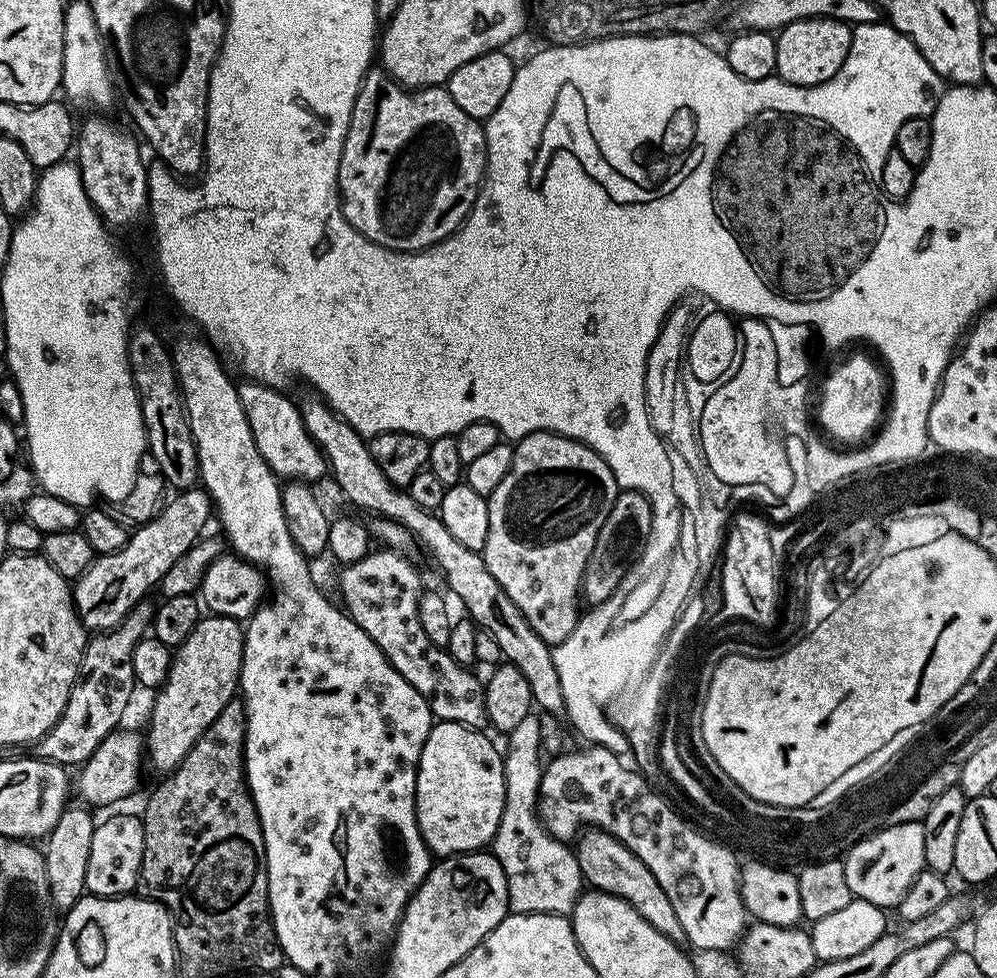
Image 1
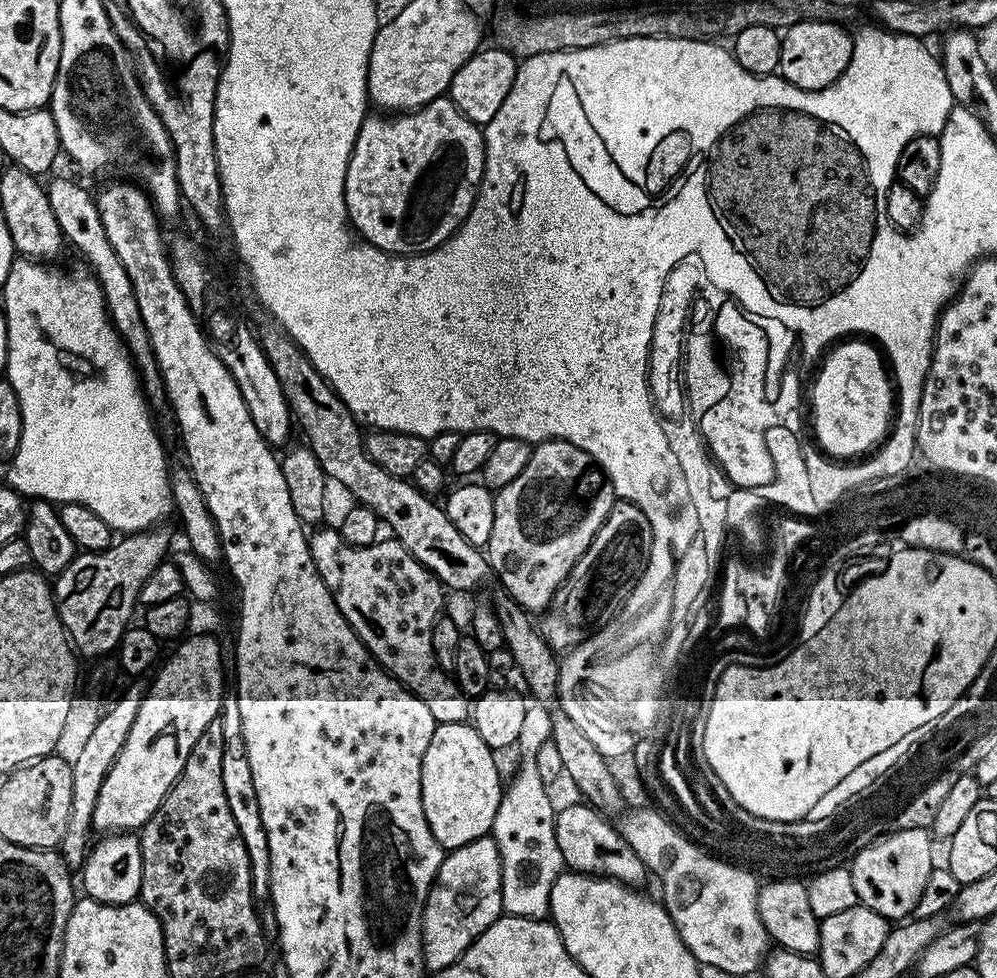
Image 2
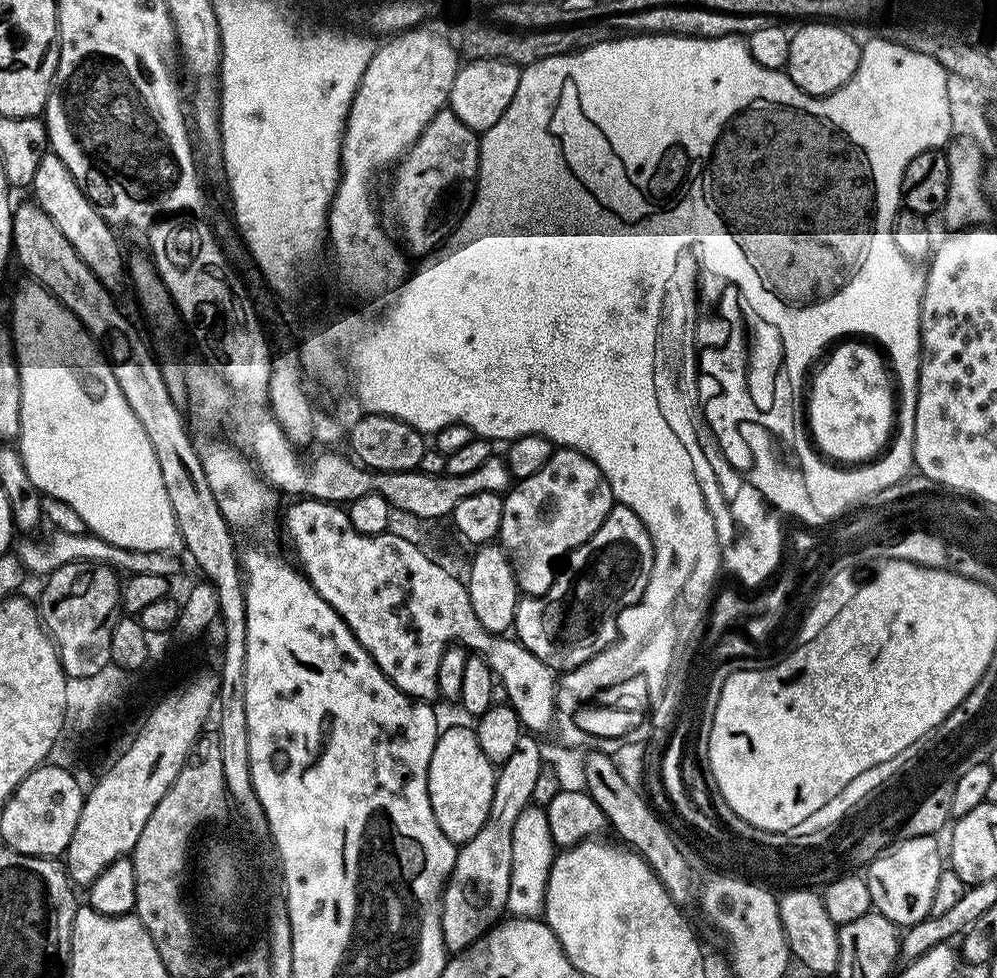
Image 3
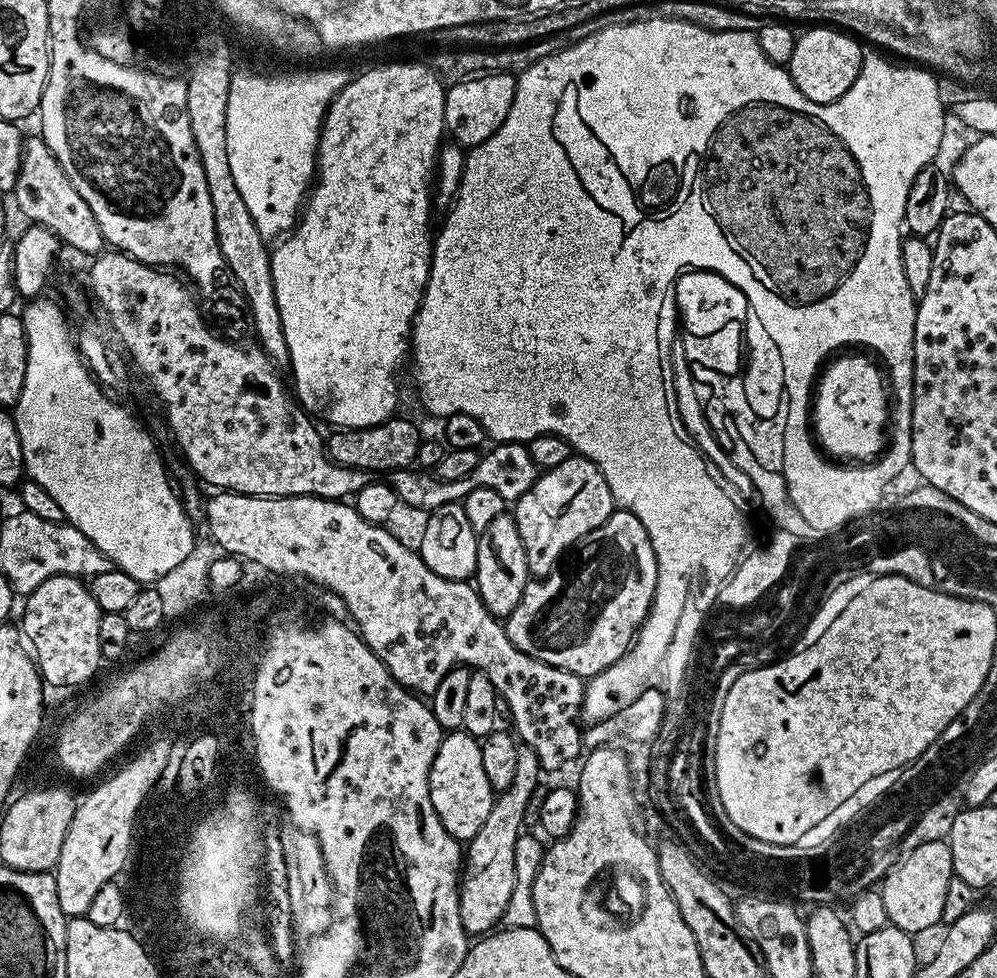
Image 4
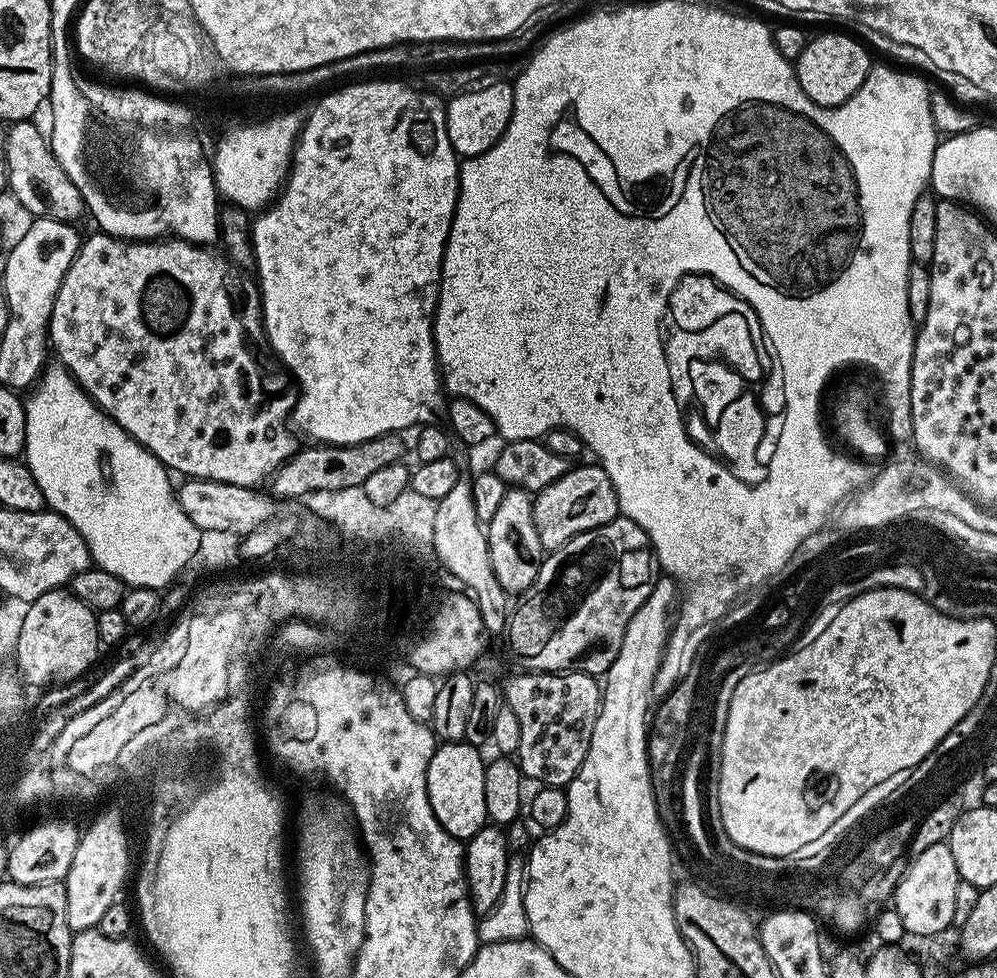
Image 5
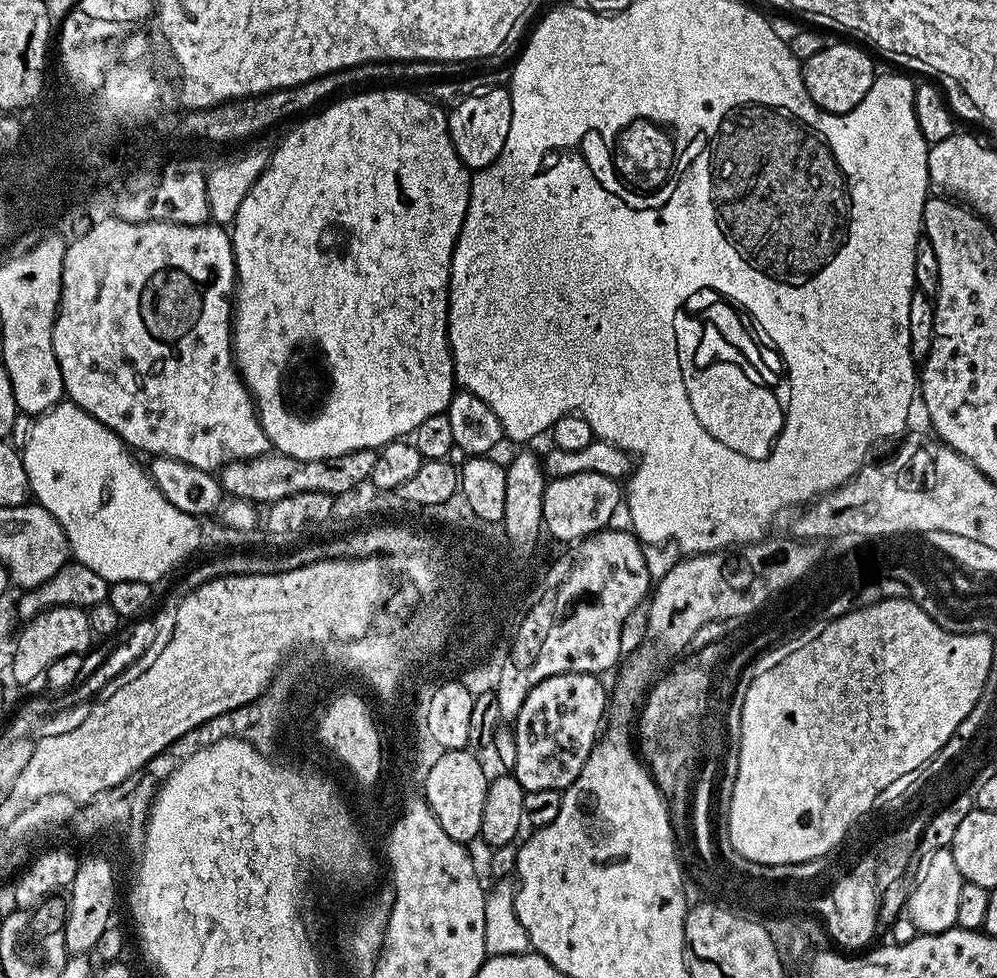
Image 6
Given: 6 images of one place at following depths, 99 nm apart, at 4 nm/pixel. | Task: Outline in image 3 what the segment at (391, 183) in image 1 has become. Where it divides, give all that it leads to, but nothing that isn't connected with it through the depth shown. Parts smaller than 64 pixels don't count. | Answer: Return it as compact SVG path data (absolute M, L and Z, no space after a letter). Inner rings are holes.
M441 110L391 173L392 197L388 200L388 208L396 223L395 235L409 253L412 251L416 258L423 258L448 239L472 205L479 172L480 141L477 133L472 132L470 126L466 126L466 122L459 120L451 110Z

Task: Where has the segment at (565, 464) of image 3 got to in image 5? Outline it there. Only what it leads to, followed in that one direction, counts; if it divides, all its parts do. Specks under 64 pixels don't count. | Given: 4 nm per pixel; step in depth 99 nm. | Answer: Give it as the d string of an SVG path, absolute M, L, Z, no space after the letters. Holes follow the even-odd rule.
M592 464L586 465L585 468L569 467L567 474L558 478L558 482L546 486L546 490L535 493L532 501L534 526L538 530L538 538L544 549L560 548L579 532L615 520L620 512L620 503L610 478L603 468Z

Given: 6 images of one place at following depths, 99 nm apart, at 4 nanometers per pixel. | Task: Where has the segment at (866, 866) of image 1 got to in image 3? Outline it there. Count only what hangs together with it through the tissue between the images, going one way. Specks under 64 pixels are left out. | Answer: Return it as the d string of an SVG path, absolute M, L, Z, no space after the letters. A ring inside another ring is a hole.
M935 835L901 840L867 865L866 879L873 909L890 918L890 922L907 926L930 915L930 902L934 902L938 878L946 867L945 861L940 861L938 840Z

